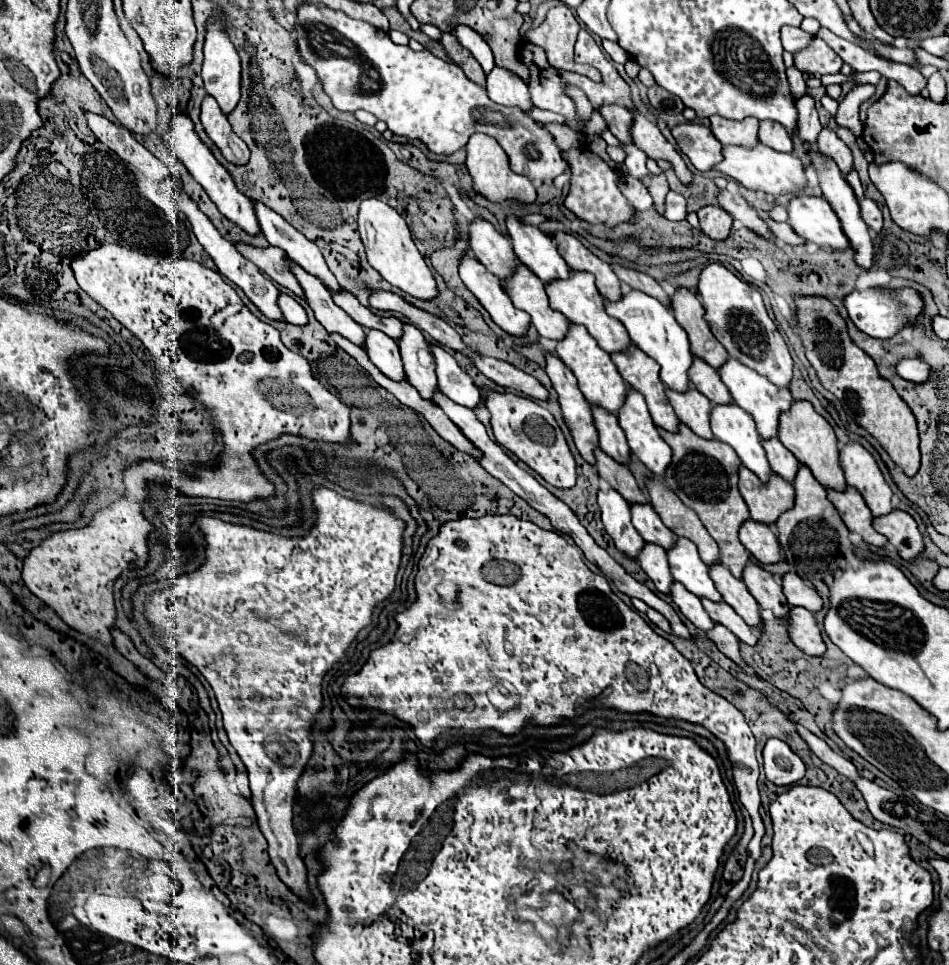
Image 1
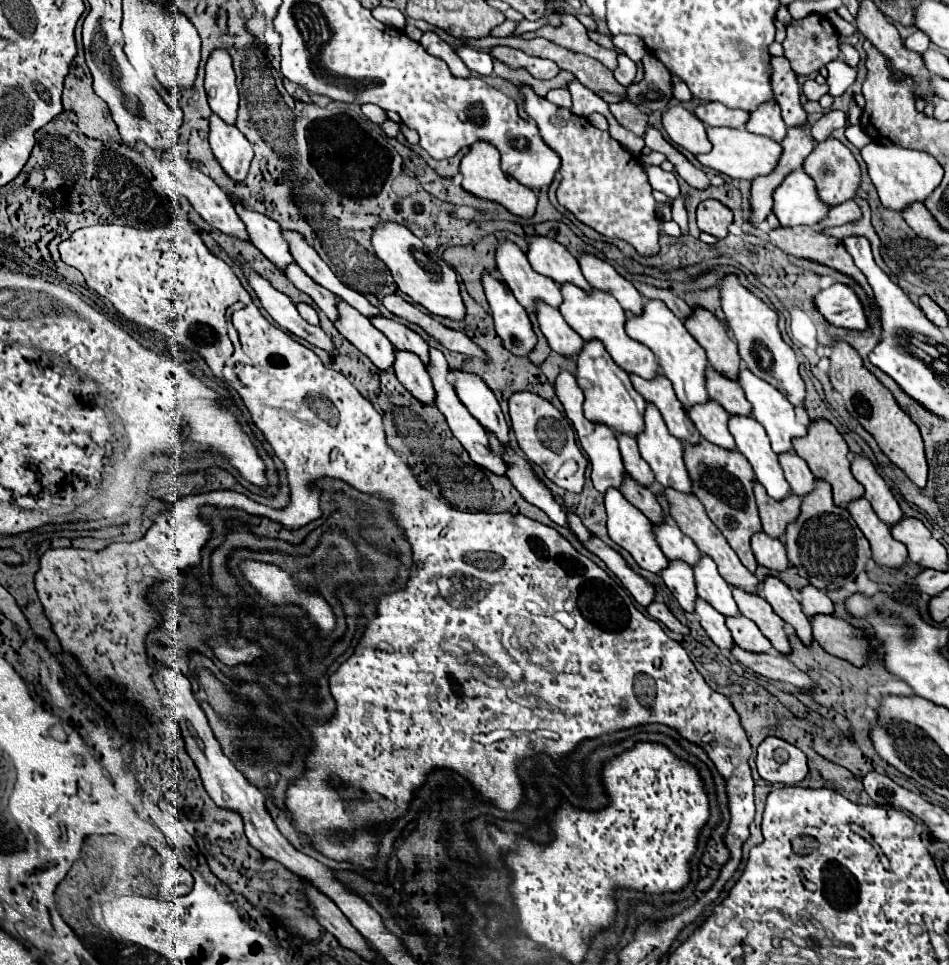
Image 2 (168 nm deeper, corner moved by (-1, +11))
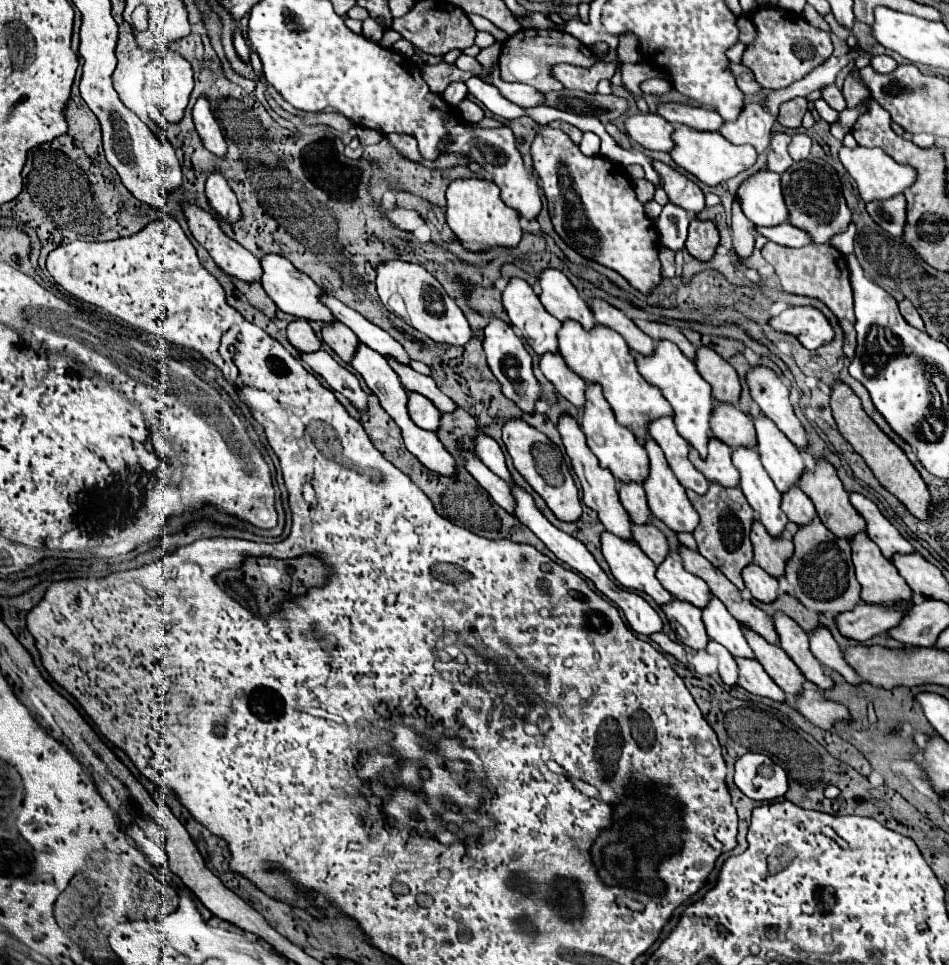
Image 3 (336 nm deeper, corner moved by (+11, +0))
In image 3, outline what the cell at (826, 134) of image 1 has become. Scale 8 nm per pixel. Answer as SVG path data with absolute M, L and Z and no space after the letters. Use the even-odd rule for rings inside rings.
M804 159L792 163L792 167L782 173L782 187L788 211L792 213L790 223L796 227L804 227L804 231L808 231L818 243L828 243L828 239L834 233L844 231L852 219L842 193L840 177L824 159Z

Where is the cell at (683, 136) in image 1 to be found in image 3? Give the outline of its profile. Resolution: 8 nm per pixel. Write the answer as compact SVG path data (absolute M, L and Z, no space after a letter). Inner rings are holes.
M634 115L626 119L626 133L634 143L650 151L672 151L676 143L672 141L674 127L660 115Z

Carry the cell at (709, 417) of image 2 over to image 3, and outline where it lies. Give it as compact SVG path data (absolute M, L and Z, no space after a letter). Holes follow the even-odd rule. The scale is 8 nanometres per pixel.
M716 437L708 439L708 455L700 457L700 453L690 447L690 461L694 467L708 479L722 483L724 487L736 487L738 485L738 471L732 465L732 449L722 443Z

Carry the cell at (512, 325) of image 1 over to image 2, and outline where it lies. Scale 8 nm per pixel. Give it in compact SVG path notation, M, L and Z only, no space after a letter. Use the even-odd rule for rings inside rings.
M484 274L482 284L502 346L514 356L528 356L538 342L528 314L518 304L510 288L498 282L492 274Z

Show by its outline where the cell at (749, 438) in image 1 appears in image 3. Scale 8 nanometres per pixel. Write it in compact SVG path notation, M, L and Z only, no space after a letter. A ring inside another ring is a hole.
M734 447L732 461L740 473L740 489L750 507L758 513L758 519L770 535L780 535L788 523L788 517L780 509L780 491L764 471L758 451L752 447Z

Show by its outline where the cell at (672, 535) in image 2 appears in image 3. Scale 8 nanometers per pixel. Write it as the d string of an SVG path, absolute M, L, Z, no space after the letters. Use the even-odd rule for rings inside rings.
M666 555L666 559L656 569L656 577L674 597L688 599L696 607L704 607L704 603L708 603L708 585L698 575L688 573L676 555Z

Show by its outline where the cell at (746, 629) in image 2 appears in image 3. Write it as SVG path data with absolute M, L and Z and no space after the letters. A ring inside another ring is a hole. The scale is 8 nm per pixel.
M734 659L738 663L738 685L744 687L746 691L762 697L770 697L774 701L786 703L788 697L786 693L770 679L770 675L762 669L762 665L756 659Z

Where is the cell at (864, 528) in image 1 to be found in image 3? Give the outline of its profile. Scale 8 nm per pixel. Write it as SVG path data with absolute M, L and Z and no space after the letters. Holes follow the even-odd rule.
M866 531L852 537L852 561L856 567L856 577L862 585L862 601L890 605L892 601L912 597L912 589L904 577L896 571L894 563L880 553Z

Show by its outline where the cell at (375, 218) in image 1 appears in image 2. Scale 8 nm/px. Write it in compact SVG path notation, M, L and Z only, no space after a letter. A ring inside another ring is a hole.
M380 224L372 234L372 246L376 250L376 256L392 272L392 278L398 284L400 292L410 296L416 304L424 306L430 314L456 322L466 316L456 272L442 258L438 260L438 256L430 252L408 228L400 224Z

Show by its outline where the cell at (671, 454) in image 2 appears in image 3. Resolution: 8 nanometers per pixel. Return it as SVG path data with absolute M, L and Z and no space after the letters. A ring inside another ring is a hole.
M648 439L644 443L644 449L648 453L648 459L650 459L650 473L648 477L644 479L644 491L648 495L648 505L650 505L650 511L660 519L664 521L672 531L694 531L696 523L698 523L698 513L696 509L692 507L690 499L686 497L686 491L684 487L680 487L680 481L676 479L676 475L672 475L672 469L668 467L666 459L664 459L664 453L660 451L660 447L656 445L654 439Z

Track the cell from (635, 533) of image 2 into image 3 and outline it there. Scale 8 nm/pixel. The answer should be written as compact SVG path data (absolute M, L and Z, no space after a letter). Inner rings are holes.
M610 531L602 533L602 555L610 565L616 581L628 589L648 593L658 605L672 599L672 595L656 579L656 565L636 545L634 539L622 539Z

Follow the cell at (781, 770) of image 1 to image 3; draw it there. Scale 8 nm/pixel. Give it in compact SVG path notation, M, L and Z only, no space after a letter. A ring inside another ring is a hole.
M748 751L734 765L734 783L750 799L772 801L788 791L788 775L764 753Z

